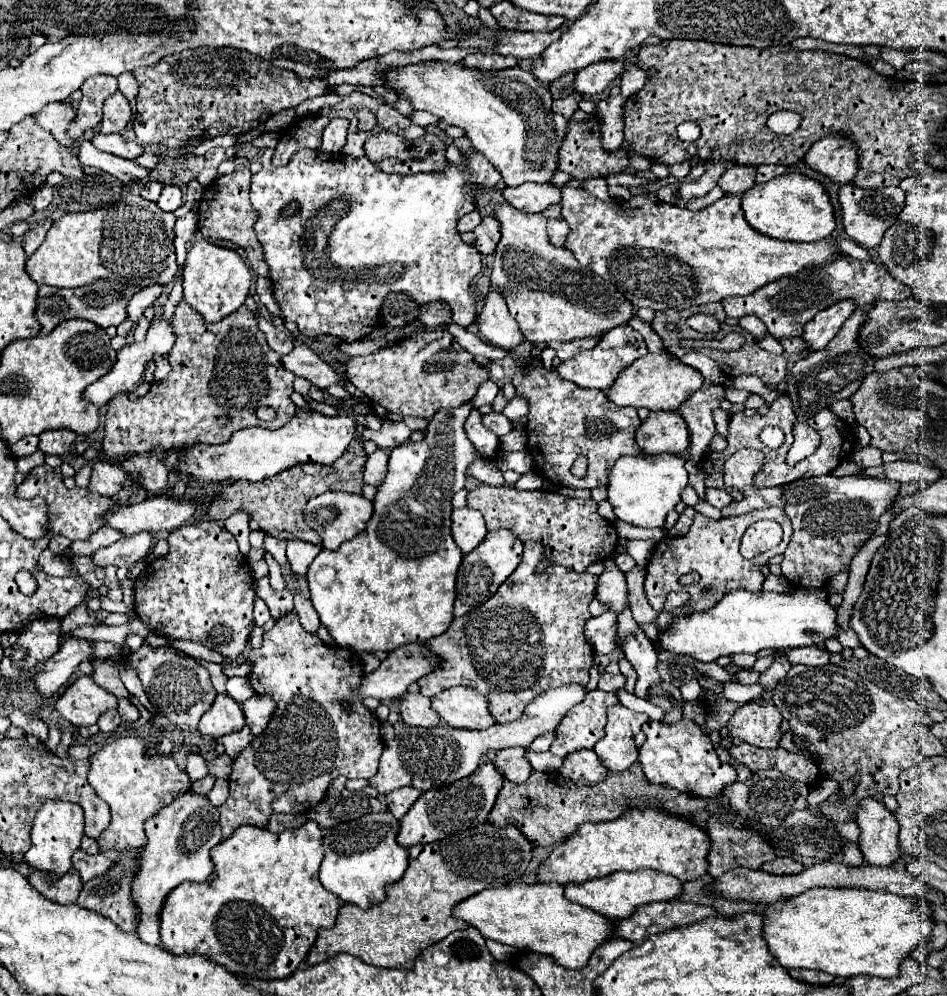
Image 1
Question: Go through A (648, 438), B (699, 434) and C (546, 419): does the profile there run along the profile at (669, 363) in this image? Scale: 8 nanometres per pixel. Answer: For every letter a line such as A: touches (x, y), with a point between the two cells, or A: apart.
A: touches (664, 411)
B: touches (691, 395)
C: touches (617, 405)

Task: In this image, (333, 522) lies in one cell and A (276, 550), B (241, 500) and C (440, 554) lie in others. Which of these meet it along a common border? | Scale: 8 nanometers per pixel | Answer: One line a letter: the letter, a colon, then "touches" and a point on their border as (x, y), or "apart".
A: apart
B: touches (314, 497)
C: touches (355, 535)

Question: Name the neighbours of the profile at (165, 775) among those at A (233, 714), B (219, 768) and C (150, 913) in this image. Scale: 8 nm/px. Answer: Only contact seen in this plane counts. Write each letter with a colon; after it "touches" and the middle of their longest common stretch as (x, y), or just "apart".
A: apart
B: apart
C: touches (155, 815)

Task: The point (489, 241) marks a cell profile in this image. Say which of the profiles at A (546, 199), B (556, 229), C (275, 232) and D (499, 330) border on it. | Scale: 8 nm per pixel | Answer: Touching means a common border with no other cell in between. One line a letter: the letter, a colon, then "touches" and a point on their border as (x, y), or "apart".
A: apart
B: apart
C: touches (477, 250)
D: apart

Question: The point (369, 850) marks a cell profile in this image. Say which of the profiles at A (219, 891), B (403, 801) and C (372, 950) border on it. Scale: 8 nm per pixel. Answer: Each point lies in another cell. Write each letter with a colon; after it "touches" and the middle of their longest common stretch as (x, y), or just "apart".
A: touches (318, 873)
B: touches (393, 815)
C: touches (385, 889)

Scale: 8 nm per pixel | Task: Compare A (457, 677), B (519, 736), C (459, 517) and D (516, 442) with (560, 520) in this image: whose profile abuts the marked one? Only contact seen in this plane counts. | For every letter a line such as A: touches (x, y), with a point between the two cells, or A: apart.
A: touches (567, 567)
B: apart
C: touches (481, 514)
D: apart

